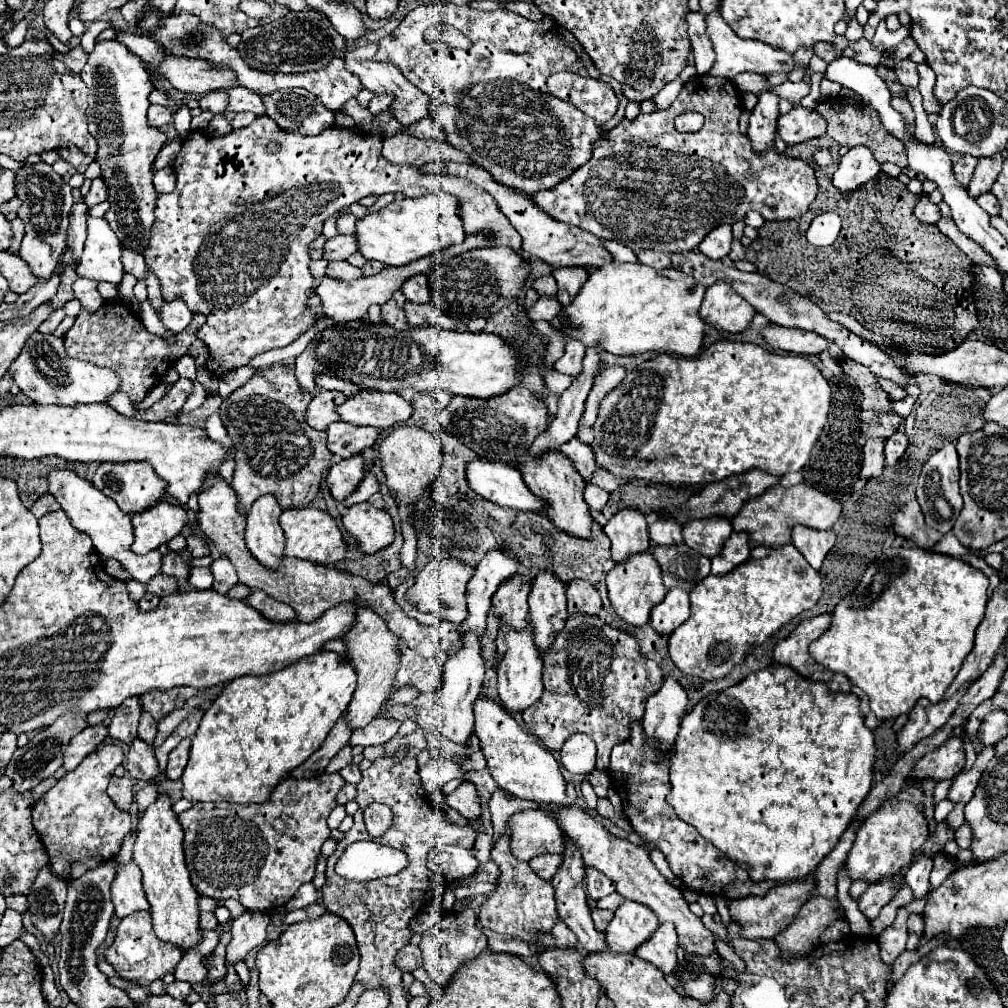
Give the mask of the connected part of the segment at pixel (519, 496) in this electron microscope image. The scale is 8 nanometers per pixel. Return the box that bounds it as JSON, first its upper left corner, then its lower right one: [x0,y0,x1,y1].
[467,462,547,512]

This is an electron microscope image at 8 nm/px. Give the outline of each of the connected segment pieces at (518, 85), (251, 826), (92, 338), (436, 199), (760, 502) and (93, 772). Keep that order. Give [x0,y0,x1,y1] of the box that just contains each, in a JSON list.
[[375,2,629,196],[179,774,345,912],[63,298,205,404],[357,194,465,266],[731,482,843,548],[33,744,133,880]]

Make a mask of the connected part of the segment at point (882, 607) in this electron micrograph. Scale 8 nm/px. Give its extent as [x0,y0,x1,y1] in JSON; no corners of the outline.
[809,548,989,720]

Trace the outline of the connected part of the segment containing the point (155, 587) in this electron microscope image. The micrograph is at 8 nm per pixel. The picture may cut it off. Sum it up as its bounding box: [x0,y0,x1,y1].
[145,574,179,596]

